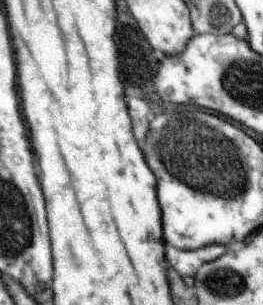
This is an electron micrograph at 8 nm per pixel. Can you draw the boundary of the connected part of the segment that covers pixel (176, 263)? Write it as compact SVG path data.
M166 244L166 260L170 262L170 266L180 274L180 276L194 276L198 272L198 268L217 260L222 254L225 254L230 246L221 246L220 244L210 244L198 248L197 250L184 251L176 250L174 246Z

